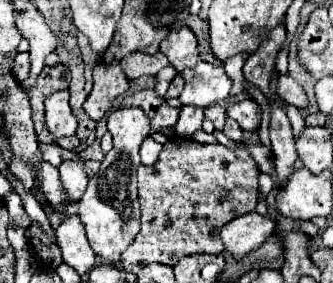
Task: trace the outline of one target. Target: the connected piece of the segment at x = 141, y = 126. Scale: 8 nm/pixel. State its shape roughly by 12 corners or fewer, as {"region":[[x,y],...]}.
{"region":[[141,108],[107,118],[113,148],[79,200],[59,170],[33,166],[55,212],[79,216],[97,256],[115,264],[137,236]]}

